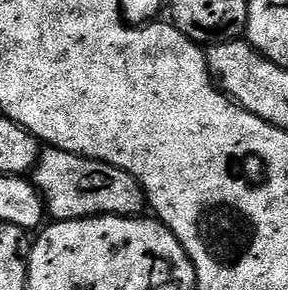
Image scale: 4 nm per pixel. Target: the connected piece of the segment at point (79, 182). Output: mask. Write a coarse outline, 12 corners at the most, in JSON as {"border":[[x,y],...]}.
{"border":[[44,148],[33,180],[52,222],[137,217],[133,175]]}

